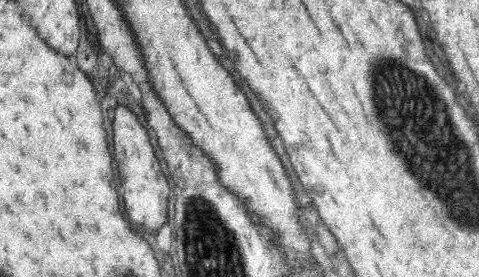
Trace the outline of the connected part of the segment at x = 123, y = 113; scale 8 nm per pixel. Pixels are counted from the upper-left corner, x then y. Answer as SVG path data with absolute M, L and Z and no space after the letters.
M118 104L114 109L114 159L119 179L122 179L122 199L126 203L126 214L132 223L142 224L144 229L157 233L168 220L168 197L170 187L160 170L154 149L148 140L146 128L126 105Z

